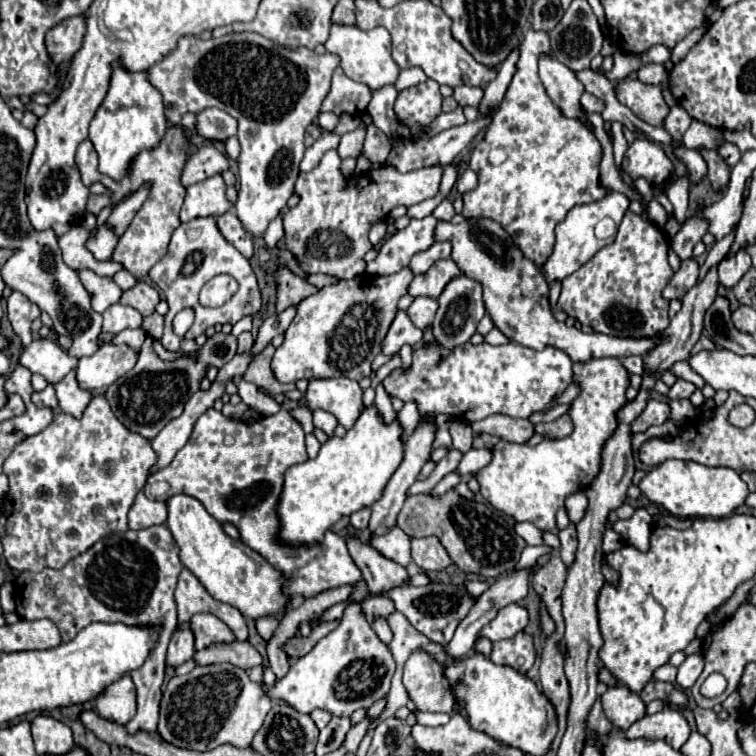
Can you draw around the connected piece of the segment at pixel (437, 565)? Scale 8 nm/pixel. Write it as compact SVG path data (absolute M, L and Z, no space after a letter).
M414 538L412 540L412 558L424 570L444 570L452 564L448 552L438 538Z

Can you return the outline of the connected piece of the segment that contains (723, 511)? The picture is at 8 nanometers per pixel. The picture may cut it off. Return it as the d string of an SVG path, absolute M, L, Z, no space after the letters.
M666 460L664 464L652 468L646 472L638 488L652 504L660 504L678 518L726 518L742 506L748 496L748 486L736 470L708 468L684 460Z

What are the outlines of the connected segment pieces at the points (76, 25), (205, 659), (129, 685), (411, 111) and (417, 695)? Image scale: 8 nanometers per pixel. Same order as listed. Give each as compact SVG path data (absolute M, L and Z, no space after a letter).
M84 16L66 18L60 24L52 26L46 32L46 50L50 54L50 60L54 64L70 62L70 58L76 54L76 48L80 48L82 38L86 32Z
M218 642L210 644L204 650L198 650L194 654L196 666L206 666L206 664L220 664L220 662L230 662L236 664L238 668L250 670L258 664L262 664L262 656L250 642Z
M122 676L116 684L110 684L104 690L104 696L96 698L96 712L100 718L128 724L136 714L136 688L130 676Z
M426 80L414 88L402 90L396 98L394 110L406 124L430 124L442 112L442 100L444 98L440 94L440 84L434 80Z
M412 652L410 658L406 660L404 688L408 690L408 696L416 704L416 708L422 712L452 712L452 708L454 708L454 696L448 688L448 680L444 680L440 664L432 662L430 656L424 652Z

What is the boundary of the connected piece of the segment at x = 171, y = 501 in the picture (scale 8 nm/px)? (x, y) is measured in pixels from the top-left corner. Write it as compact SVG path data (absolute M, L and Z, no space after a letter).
M176 494L166 500L166 506L166 526L180 548L180 562L204 584L204 588L216 600L238 608L242 616L252 620L262 616L280 618L282 608L290 602L290 596L282 592L286 576L280 570L276 570L258 552L248 548L242 540L230 538L222 530L222 524L206 512L200 500L188 494Z

